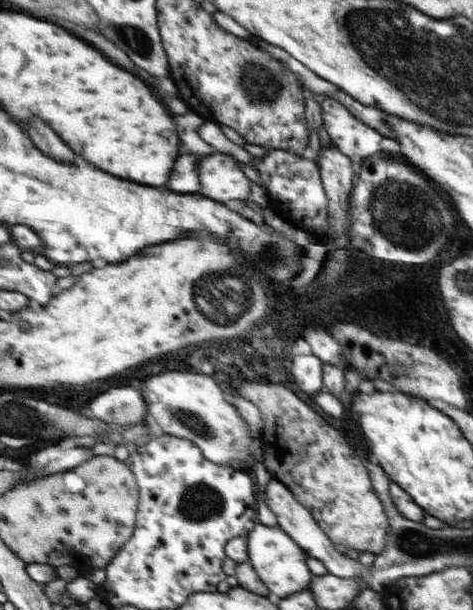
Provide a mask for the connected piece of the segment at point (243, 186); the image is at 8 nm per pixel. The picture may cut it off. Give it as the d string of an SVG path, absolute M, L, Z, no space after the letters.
M214 152L198 162L199 192L220 203L230 199L250 199L252 181L242 172L240 163L228 153Z

